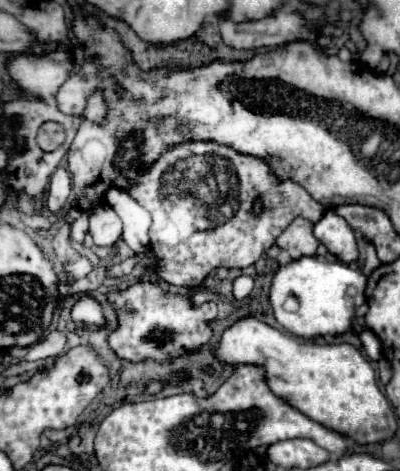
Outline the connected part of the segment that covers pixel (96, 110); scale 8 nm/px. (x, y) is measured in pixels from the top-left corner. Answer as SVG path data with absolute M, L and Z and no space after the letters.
M91 96L89 102L87 102L87 108L85 108L85 114L83 116L87 116L93 122L101 122L103 116L105 116L105 112L107 112L107 108L103 106L101 96Z

